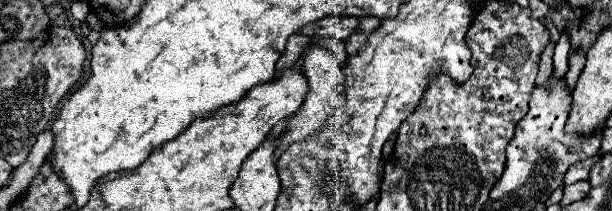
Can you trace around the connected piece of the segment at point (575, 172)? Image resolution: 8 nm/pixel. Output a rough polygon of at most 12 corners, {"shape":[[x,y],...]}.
{"shape":[[593,159],[575,163],[567,171],[565,185],[587,181]]}

